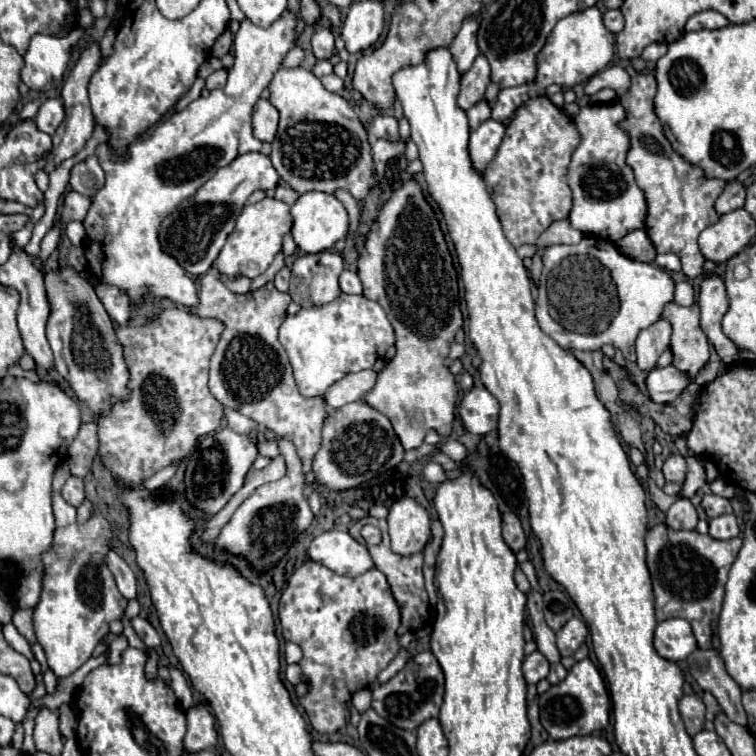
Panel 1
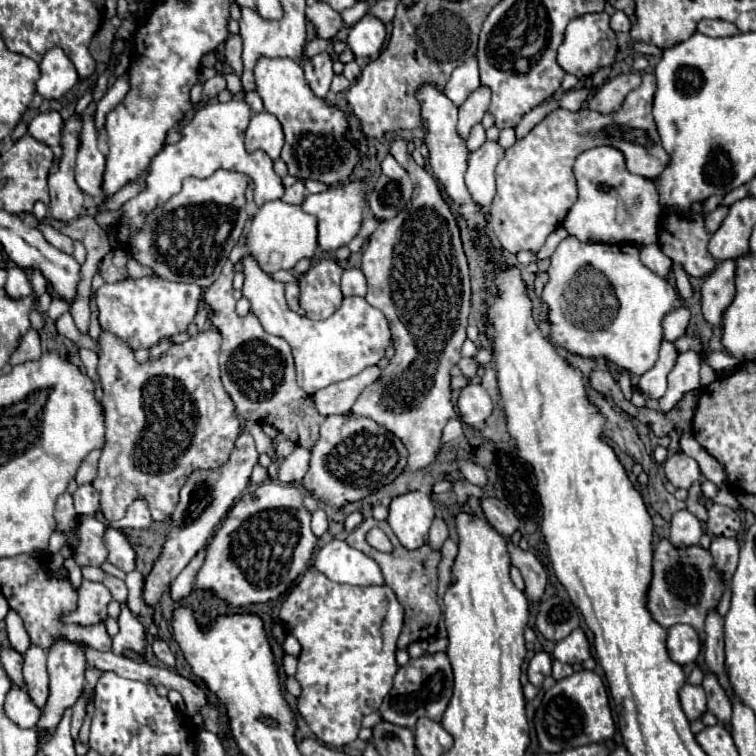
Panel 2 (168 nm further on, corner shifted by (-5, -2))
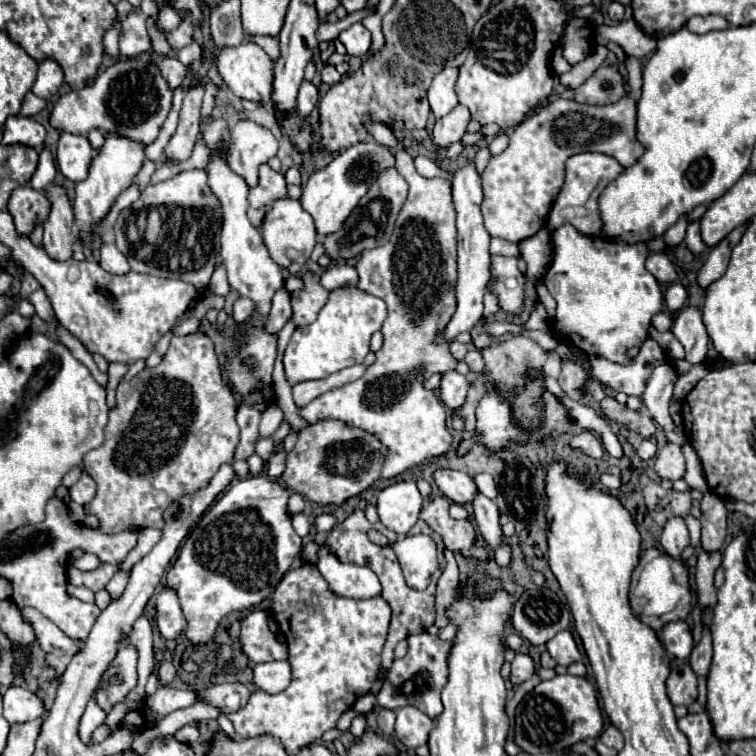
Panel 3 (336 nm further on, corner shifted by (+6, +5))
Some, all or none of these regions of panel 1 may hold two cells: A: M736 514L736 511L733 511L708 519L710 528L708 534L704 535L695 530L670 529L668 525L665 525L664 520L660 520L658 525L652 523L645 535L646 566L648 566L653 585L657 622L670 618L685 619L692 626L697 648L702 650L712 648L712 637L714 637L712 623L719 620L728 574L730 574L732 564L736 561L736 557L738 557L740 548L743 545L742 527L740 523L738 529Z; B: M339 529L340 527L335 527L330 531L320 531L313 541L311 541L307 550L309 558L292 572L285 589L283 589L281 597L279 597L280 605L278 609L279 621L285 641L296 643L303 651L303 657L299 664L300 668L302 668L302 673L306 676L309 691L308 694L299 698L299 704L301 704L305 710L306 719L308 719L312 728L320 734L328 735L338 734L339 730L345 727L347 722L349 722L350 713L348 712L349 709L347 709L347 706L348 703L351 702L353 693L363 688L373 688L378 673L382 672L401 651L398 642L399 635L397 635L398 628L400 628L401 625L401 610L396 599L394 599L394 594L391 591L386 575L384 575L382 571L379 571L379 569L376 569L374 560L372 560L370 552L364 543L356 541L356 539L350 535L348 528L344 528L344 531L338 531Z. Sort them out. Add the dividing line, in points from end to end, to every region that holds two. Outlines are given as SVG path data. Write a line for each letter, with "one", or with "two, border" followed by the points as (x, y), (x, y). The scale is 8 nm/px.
A: two, border (708, 534), (715, 538), (723, 539), (741, 535)
B: two, border (309, 558), (319, 560), (335, 572), (350, 576), (360, 574), (374, 566)

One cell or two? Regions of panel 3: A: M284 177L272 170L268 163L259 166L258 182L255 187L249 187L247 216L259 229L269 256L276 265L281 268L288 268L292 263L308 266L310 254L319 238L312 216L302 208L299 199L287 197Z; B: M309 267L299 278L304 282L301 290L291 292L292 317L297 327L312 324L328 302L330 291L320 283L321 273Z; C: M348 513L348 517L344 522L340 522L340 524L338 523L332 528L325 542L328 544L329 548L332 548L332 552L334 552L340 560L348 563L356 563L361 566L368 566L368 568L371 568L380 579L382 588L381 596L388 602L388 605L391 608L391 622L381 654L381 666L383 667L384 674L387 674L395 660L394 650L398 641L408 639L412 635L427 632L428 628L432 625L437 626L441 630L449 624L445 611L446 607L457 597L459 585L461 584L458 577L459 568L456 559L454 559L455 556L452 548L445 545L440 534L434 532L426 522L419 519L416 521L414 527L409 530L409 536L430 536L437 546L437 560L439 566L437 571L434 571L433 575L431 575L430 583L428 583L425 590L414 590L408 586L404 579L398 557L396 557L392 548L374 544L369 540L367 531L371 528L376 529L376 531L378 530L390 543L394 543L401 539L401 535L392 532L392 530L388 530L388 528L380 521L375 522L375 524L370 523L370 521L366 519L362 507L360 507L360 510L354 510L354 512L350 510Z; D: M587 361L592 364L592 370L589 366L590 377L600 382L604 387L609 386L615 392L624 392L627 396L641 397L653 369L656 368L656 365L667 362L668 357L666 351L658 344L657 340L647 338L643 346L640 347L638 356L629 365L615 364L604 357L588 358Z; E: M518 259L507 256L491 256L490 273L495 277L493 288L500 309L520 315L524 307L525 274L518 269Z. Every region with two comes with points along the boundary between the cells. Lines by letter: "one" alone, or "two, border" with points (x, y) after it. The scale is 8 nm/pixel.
A: two, border (287, 197), (277, 198), (271, 204), (263, 215), (259, 228)
B: one
C: two, border (446, 546), (442, 550), (444, 564), (436, 579), (434, 588), (434, 624)
D: one
E: one

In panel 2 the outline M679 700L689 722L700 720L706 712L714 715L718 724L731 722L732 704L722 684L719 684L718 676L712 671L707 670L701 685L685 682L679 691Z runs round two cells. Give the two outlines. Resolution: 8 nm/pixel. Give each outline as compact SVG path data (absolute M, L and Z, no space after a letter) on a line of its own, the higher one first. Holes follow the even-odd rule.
M707 670L702 681L702 687L707 694L707 712L717 718L718 724L730 723L732 704L729 702L729 697L722 684L719 684L718 676Z
M685 682L679 691L679 700L689 722L700 720L707 712L707 694L703 690L702 684L691 685L691 683Z

